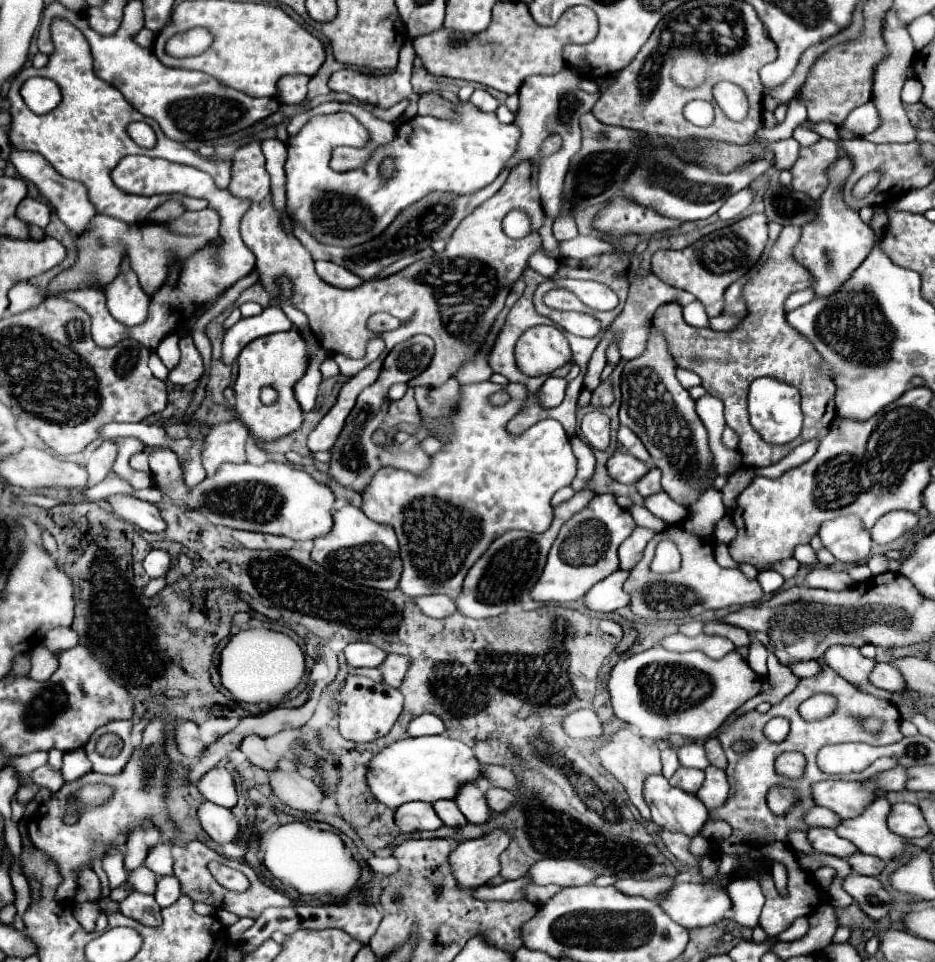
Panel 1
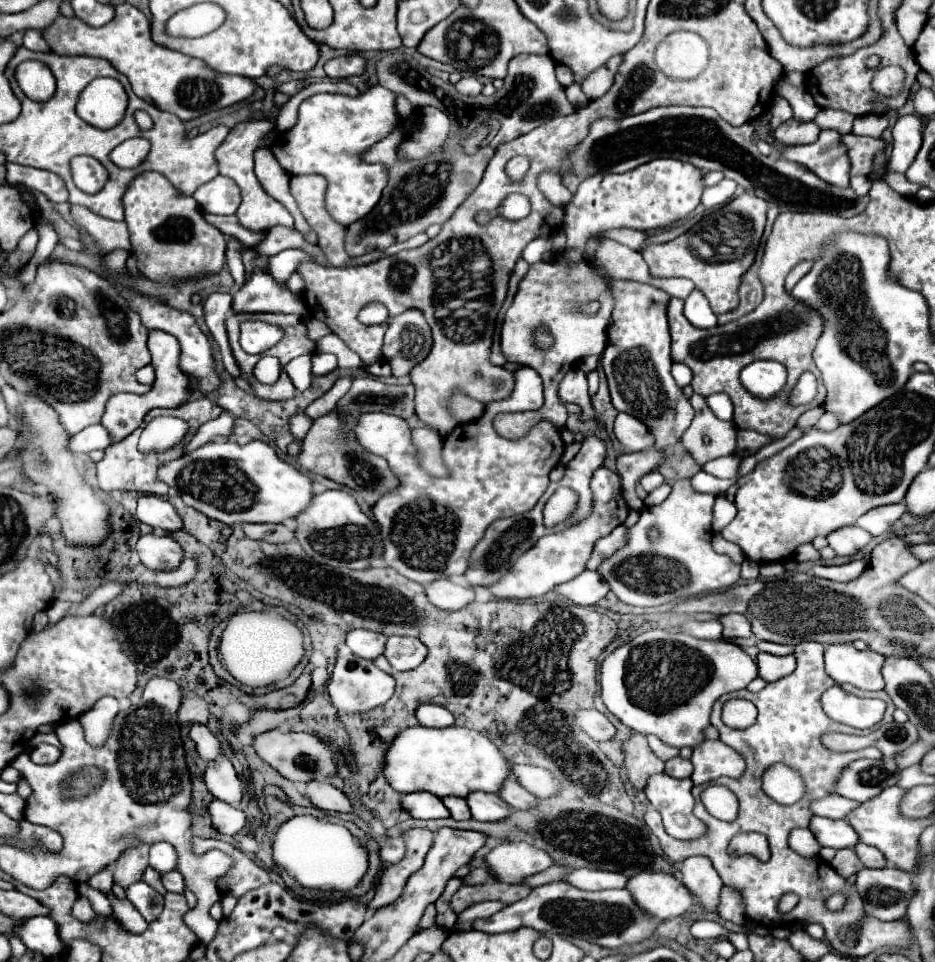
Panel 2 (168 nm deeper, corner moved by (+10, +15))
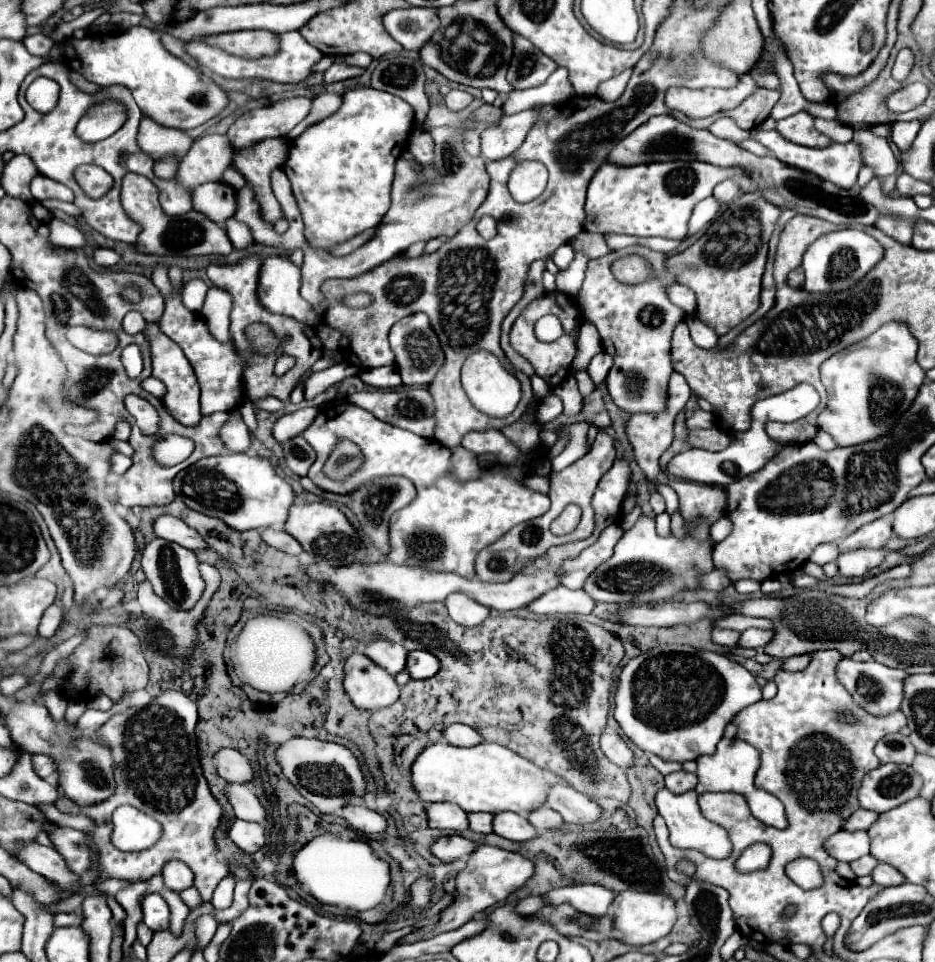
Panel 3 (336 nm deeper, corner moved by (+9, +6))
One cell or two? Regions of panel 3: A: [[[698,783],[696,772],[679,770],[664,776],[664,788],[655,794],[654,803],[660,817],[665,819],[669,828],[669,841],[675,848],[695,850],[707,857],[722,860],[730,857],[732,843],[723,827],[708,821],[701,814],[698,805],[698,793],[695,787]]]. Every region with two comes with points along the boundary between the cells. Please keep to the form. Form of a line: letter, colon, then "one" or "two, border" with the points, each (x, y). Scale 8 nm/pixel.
A: two, border (664, 788), (666, 787), (676, 793), (690, 789), (694, 790)

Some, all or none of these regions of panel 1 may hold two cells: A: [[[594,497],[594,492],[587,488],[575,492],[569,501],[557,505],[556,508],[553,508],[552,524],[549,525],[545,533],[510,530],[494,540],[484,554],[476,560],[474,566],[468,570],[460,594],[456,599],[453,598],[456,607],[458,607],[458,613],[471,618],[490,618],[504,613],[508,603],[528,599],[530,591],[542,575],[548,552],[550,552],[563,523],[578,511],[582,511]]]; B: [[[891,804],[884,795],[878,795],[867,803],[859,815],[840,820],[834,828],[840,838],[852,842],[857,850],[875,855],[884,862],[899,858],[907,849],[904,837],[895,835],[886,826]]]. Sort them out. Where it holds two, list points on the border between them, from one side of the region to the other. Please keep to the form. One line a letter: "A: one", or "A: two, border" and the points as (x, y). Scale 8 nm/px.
A: one
B: one

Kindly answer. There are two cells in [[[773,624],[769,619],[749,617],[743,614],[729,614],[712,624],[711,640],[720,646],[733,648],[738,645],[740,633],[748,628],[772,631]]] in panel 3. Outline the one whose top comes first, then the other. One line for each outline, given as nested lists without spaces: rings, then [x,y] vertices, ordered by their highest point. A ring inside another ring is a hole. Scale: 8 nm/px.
[[[729,614],[728,617],[724,617],[723,619],[719,619],[712,624],[712,628],[716,629],[729,629],[733,631],[738,631],[741,633],[748,628],[756,628],[772,631],[773,624],[769,619],[765,619],[762,617],[749,617],[748,615],[743,614]]]
[[[712,628],[711,640],[717,645],[733,648],[738,645],[739,637],[738,631]]]

